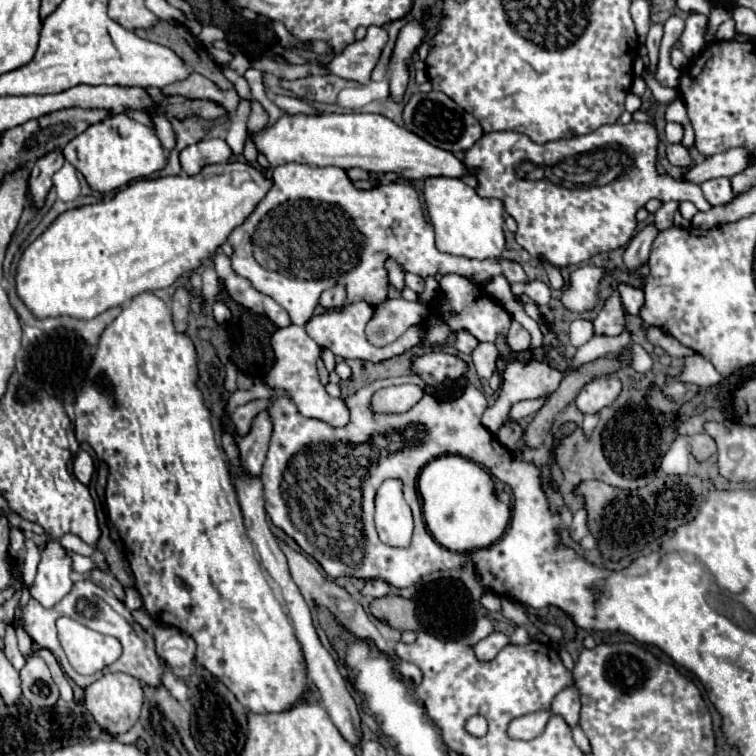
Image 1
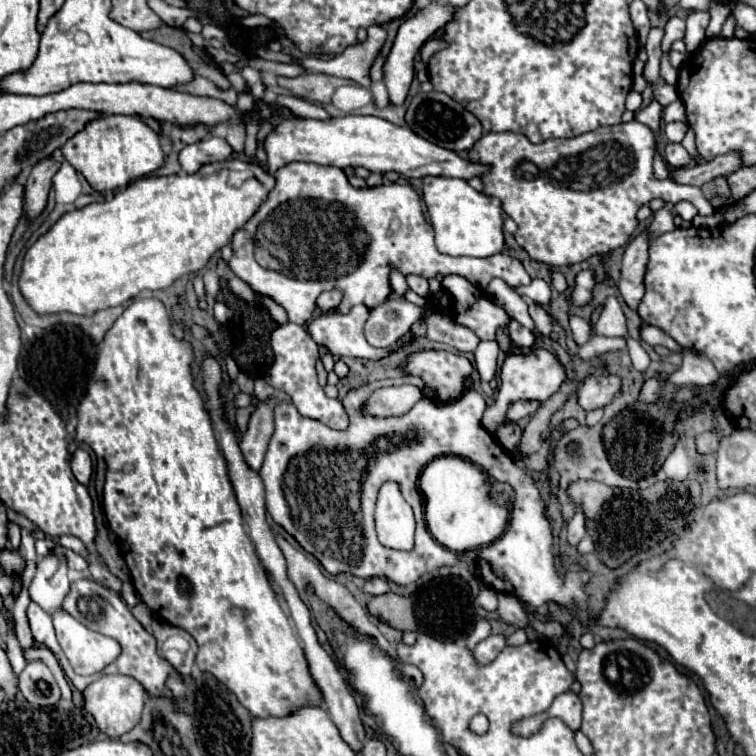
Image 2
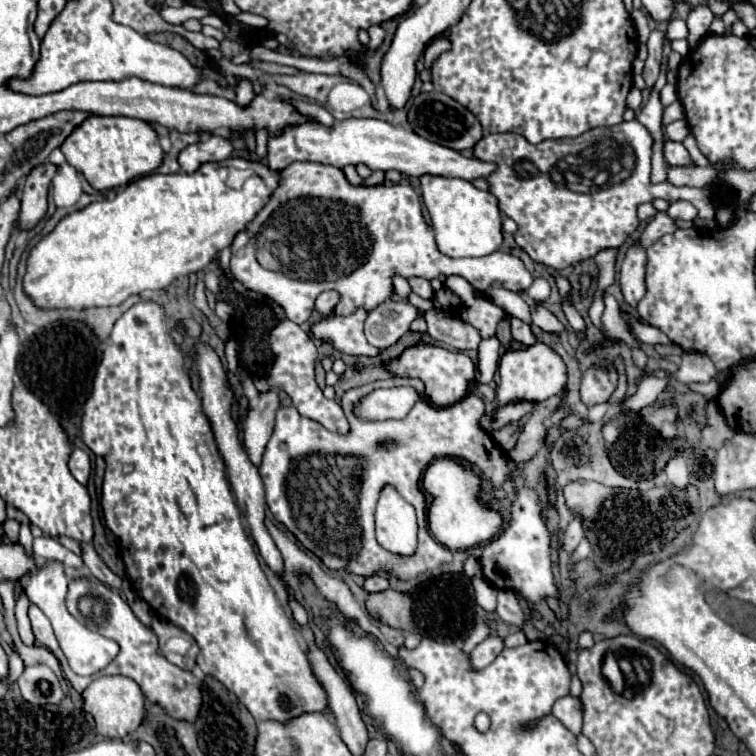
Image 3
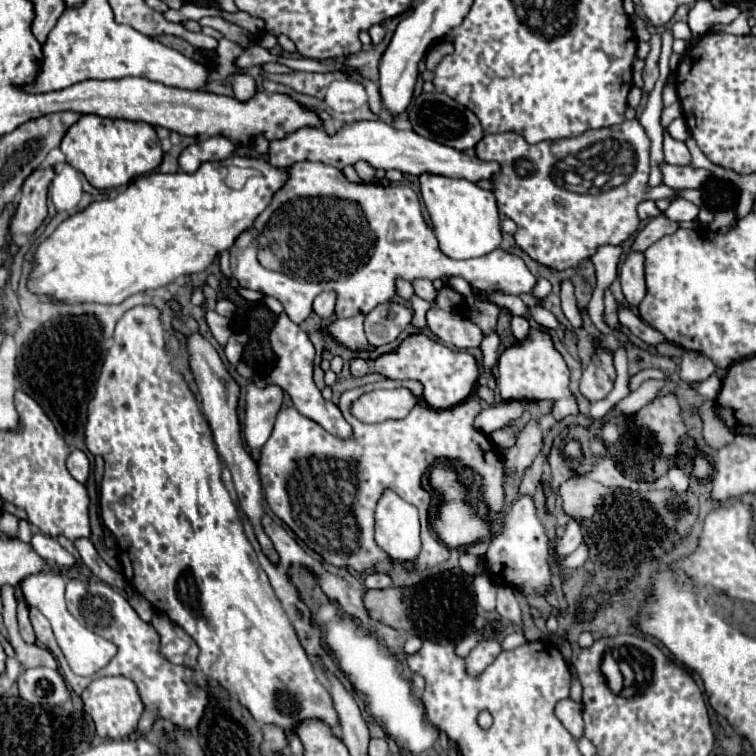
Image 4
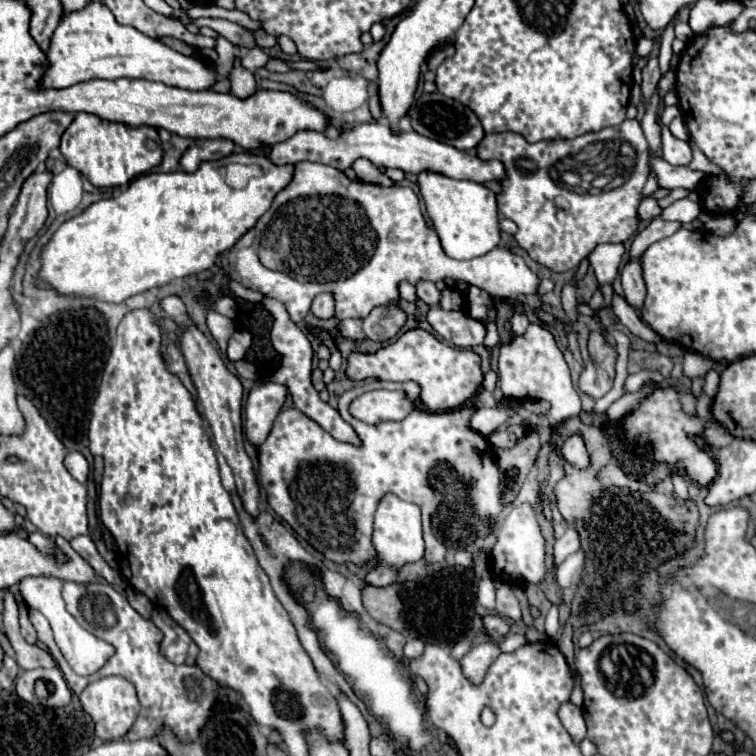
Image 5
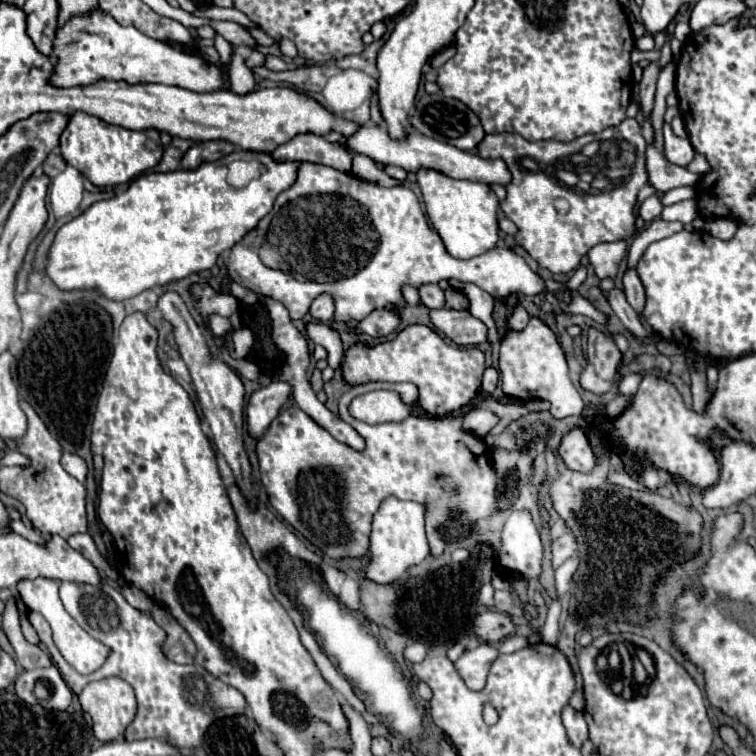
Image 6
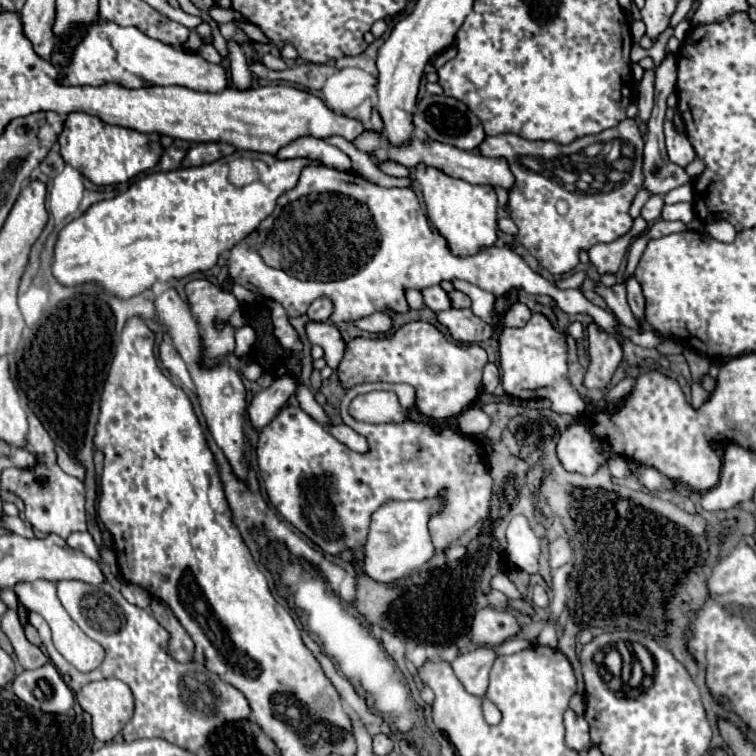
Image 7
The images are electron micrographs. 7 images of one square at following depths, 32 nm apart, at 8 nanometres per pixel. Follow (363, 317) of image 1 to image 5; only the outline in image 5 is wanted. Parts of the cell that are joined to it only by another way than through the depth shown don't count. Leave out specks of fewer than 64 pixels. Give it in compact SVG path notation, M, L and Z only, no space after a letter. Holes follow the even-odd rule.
M342 320L340 322L340 334L342 336L348 336L348 338L354 338L354 340L364 338L362 322L360 320Z

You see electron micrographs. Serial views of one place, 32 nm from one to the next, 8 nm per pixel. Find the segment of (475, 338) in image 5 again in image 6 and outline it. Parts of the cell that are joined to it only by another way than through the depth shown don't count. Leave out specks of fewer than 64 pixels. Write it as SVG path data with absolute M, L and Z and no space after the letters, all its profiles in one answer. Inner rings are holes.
M432 310L430 318L440 334L460 346L478 346L488 338L486 324L474 318L470 310Z

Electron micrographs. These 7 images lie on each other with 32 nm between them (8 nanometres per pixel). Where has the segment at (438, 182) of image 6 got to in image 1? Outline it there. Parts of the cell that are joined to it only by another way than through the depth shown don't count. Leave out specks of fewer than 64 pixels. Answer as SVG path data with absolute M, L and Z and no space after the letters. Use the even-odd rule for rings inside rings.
M426 178L424 200L436 230L436 248L466 258L496 258L504 250L504 206L498 198L482 198L460 178Z

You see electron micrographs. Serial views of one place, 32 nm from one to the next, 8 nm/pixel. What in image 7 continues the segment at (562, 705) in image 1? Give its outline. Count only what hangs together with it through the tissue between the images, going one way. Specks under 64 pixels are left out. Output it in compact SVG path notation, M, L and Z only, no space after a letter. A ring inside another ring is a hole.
M566 710L564 714L564 726L566 726L566 744L568 748L576 752L584 752L590 748L590 728L588 722L582 716L576 716L572 710Z

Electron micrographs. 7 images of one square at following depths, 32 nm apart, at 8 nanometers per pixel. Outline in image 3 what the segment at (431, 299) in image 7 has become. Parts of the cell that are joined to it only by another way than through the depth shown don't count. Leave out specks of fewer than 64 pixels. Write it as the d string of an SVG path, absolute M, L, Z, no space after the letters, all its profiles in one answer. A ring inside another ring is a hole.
M410 278L408 282L410 282L412 290L414 290L418 296L422 296L422 298L426 298L426 300L432 300L432 298L434 298L434 290L432 290L432 286L430 286L428 280L424 280L424 278Z

